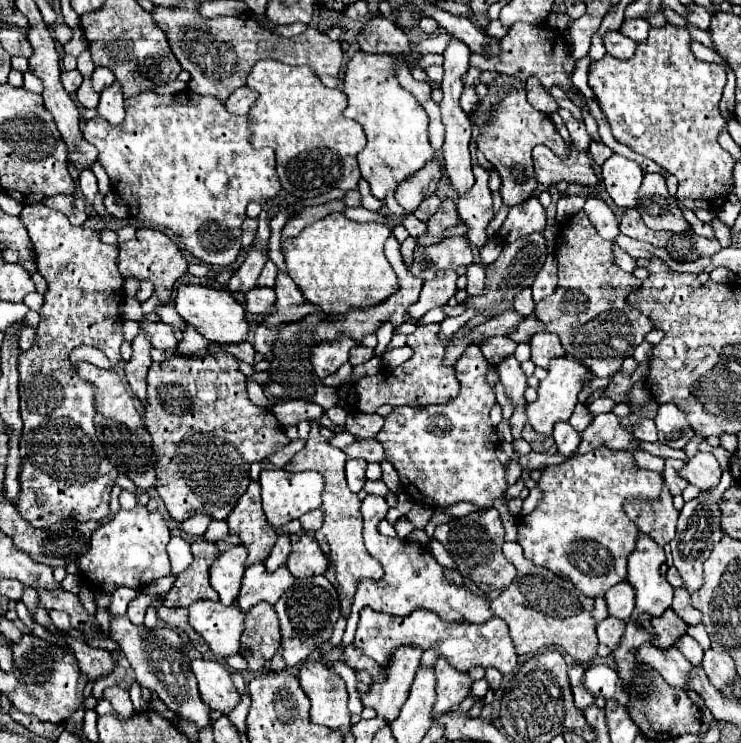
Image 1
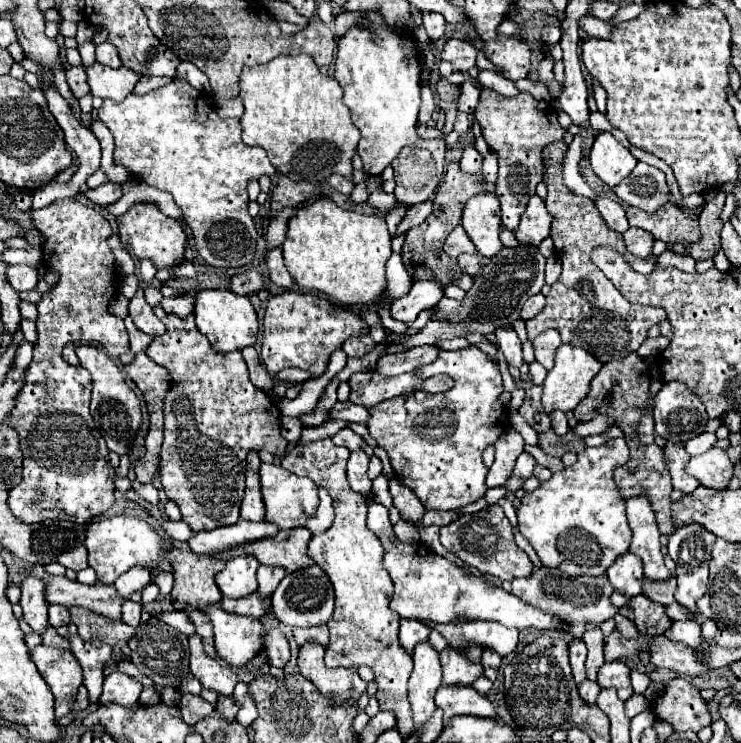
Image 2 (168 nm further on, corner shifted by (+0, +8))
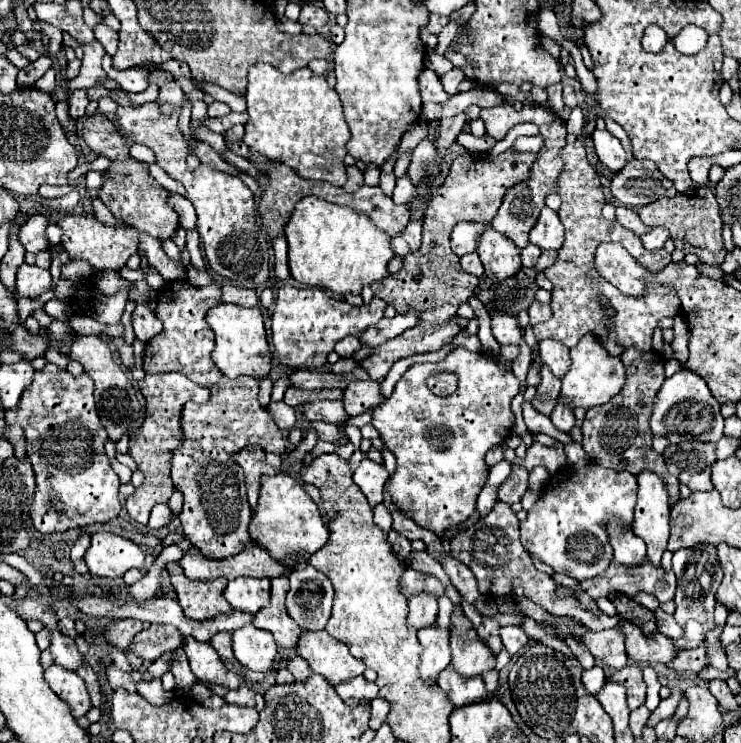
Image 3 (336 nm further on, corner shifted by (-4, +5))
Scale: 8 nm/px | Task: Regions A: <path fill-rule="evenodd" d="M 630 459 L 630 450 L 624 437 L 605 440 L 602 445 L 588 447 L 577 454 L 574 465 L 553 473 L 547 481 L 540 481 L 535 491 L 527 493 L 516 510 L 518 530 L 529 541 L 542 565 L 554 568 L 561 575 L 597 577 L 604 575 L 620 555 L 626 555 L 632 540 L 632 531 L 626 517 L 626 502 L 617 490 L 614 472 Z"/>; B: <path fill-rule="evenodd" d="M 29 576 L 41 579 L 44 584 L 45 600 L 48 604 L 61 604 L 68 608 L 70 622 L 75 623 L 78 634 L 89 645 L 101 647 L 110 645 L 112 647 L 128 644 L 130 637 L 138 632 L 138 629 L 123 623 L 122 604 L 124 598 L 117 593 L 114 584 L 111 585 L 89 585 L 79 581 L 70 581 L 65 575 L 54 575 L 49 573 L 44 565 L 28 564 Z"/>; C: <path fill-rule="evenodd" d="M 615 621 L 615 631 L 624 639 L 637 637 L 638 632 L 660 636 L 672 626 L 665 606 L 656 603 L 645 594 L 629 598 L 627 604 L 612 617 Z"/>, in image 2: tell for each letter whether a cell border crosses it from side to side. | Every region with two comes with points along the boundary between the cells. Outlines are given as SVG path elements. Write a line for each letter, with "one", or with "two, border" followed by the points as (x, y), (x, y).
A: one
B: two, border (68, 608), (72, 605), (84, 606), (94, 612), (103, 614), (111, 620), (121, 620)
C: two, border (618, 612), (626, 616), (638, 631)

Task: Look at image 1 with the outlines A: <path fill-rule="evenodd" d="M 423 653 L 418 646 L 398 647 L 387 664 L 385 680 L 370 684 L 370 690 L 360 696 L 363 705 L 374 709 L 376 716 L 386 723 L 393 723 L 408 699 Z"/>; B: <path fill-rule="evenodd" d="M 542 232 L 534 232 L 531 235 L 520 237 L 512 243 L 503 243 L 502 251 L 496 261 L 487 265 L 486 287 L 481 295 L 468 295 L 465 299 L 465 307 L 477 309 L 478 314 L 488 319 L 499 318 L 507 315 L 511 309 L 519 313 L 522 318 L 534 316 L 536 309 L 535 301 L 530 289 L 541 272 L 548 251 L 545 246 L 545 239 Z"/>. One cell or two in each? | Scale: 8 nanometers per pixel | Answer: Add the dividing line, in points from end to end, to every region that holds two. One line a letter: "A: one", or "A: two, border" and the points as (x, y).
A: one
B: two, border (529, 288), (524, 287), (516, 295), (513, 300), (514, 308)

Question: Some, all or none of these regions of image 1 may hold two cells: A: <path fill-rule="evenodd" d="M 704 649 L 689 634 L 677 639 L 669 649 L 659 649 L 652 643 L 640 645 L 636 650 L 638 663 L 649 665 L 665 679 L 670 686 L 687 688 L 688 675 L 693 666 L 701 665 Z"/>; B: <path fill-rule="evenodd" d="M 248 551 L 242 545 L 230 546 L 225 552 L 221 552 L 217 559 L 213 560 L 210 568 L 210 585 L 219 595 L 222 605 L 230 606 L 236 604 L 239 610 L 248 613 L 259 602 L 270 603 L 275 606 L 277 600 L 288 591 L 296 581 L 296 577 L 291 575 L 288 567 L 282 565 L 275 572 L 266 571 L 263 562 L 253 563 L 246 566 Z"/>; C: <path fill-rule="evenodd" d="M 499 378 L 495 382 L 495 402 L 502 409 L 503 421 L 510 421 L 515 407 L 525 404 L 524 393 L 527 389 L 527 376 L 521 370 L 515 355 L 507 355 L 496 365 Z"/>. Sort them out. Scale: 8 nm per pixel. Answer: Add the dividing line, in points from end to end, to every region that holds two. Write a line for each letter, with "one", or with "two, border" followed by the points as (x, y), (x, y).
A: two, border (674, 645), (684, 656), (694, 665)
B: two, border (248, 566), (242, 576), (242, 583), (235, 599), (236, 603)
C: two, border (499, 377), (504, 388), (503, 390), (514, 407)

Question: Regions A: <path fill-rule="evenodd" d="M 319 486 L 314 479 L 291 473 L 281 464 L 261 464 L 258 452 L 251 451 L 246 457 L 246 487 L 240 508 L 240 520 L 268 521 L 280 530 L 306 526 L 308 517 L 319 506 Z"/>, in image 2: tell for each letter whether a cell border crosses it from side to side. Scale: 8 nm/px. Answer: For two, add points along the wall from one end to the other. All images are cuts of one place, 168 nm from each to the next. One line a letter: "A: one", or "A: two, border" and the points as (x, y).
A: two, border (262, 464), (258, 468), (259, 488), (266, 519)

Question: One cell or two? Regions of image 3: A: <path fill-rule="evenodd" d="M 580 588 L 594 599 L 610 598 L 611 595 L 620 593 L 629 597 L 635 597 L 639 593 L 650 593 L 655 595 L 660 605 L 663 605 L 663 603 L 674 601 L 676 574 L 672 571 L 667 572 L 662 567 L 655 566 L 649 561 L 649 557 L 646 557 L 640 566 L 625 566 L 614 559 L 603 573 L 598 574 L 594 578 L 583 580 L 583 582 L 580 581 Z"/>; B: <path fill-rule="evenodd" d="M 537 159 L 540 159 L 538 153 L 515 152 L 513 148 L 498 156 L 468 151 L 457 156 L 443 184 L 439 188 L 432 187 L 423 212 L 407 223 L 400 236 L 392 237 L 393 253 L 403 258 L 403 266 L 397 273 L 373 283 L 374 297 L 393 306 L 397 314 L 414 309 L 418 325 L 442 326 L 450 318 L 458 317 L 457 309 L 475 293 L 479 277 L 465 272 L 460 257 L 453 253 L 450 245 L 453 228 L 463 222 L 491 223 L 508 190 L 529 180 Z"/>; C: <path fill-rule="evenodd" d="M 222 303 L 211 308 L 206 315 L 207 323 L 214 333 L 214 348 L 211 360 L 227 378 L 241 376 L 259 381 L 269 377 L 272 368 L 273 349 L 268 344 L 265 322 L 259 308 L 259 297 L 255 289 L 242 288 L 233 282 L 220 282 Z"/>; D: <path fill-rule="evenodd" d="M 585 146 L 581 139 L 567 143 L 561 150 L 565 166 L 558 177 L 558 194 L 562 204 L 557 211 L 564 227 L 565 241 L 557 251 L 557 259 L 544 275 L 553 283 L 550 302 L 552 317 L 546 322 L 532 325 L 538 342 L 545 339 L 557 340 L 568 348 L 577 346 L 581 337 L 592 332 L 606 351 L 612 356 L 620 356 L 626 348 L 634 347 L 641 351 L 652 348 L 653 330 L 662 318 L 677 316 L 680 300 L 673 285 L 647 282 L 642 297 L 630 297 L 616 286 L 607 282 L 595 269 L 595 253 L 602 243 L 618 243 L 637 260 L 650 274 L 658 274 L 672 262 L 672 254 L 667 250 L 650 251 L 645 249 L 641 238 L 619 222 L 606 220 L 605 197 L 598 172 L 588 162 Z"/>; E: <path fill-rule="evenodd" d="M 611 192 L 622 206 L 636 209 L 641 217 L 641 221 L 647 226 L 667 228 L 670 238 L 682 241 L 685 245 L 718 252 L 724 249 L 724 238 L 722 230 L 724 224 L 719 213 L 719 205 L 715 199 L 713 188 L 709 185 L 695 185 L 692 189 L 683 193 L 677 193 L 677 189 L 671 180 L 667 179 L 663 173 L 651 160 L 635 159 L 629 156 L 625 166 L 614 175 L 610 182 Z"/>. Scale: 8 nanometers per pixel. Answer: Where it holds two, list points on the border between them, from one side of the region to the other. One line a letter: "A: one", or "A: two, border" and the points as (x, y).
A: one
B: two, border (420, 214), (420, 246), (416, 252), (411, 252), (402, 257)
C: two, border (222, 302), (225, 301), (242, 307), (258, 307)
D: one
E: two, border (678, 193), (671, 197), (661, 196), (642, 205), (637, 210)

